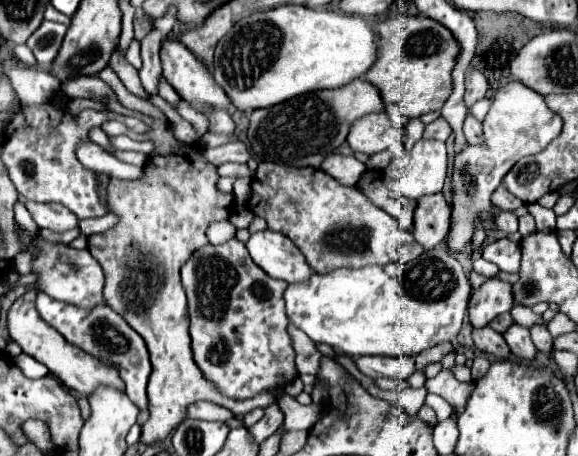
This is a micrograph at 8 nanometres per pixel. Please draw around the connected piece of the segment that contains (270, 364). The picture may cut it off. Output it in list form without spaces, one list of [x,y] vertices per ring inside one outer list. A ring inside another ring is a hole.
[[[232,238],[226,244],[208,244],[194,252],[190,260],[182,266],[182,284],[188,294],[194,360],[204,372],[204,376],[212,380],[226,396],[240,400],[252,398],[268,388],[284,388],[298,376],[294,364],[296,354],[292,348],[292,340],[286,332],[288,316],[284,310],[284,290],[288,284],[270,278],[262,268],[258,268],[242,242]]]

